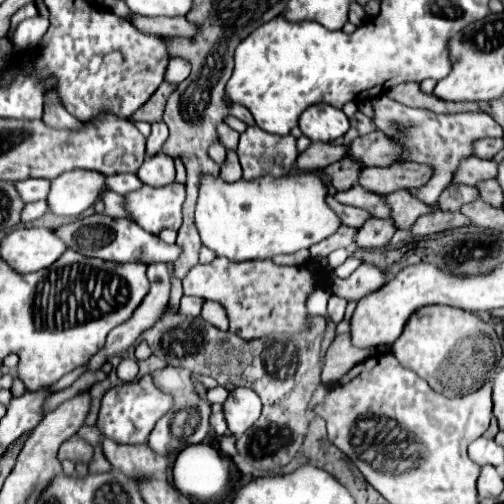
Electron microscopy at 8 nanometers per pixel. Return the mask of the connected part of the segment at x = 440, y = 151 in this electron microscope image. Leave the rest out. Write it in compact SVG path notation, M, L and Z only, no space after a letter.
M386 94L372 98L372 108L374 108L372 122L376 124L376 128L380 128L380 132L384 132L386 136L392 136L392 140L396 140L404 148L404 156L400 156L400 160L396 160L396 162L402 162L402 164L404 162L422 162L422 164L432 164L432 168L436 168L436 172L432 174L432 180L428 180L428 184L424 184L424 188L408 190L408 192L412 192L412 196L416 196L424 204L436 204L440 192L452 182L458 162L462 158L472 156L472 142L476 138L486 138L486 136L500 138L502 136L502 128L484 112L436 114L430 110L400 104L400 102L388 98Z

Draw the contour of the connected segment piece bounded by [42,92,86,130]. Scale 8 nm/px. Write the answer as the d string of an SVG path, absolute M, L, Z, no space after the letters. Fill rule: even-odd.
M48 92L46 96L46 106L44 106L44 124L48 124L48 128L56 128L56 130L80 130L86 124L76 120L72 114L68 114L64 110L64 106L60 104L58 96Z

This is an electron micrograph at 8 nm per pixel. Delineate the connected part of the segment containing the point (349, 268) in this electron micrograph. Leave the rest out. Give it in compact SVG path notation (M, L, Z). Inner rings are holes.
M352 257L348 258L342 265L333 270L333 274L339 278L347 278L356 270L356 268L360 265L357 259L352 259Z

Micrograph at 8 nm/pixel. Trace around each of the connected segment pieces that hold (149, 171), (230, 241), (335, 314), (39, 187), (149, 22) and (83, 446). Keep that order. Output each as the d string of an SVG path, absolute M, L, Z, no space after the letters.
M164 152L148 156L138 170L138 178L148 186L166 186L174 180L174 160Z
M294 174L258 180L224 182L222 178L204 176L196 204L196 226L202 244L216 256L232 262L266 260L276 254L292 254L300 248L328 238L340 226L340 218L326 204L326 186L312 174Z
M336 294L330 296L328 300L328 316L332 322L340 322L344 318L344 310L346 310L346 300L344 298L338 298Z
M26 178L20 182L14 182L20 198L24 200L24 204L36 202L36 200L46 200L48 190L50 190L50 182L44 178Z
M134 16L132 24L136 28L140 28L140 32L146 34L156 34L162 38L168 36L184 36L184 38L192 38L196 36L196 32L200 28L196 28L196 24L188 22L186 16L176 16L176 18L144 18L144 16Z
M72 436L58 450L58 460L64 460L64 458L68 458L72 462L78 462L80 460L80 462L86 462L88 464L90 458L92 458L92 446L88 442L84 442L82 438Z

